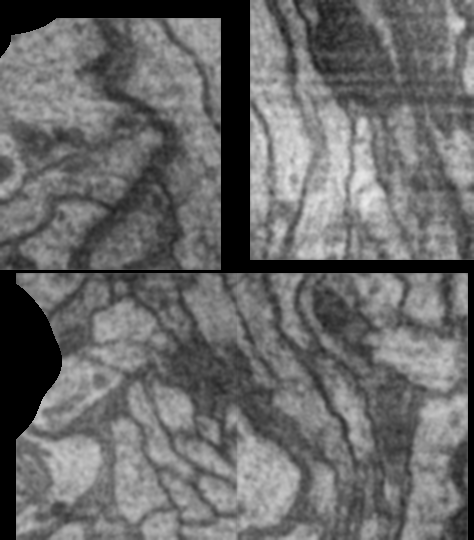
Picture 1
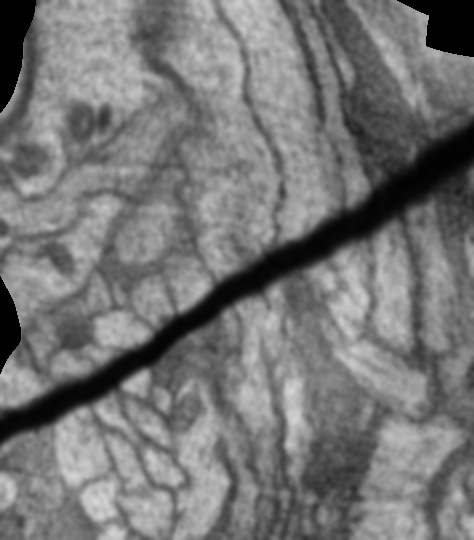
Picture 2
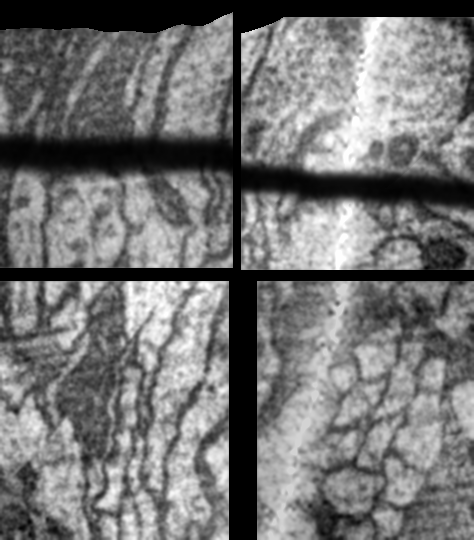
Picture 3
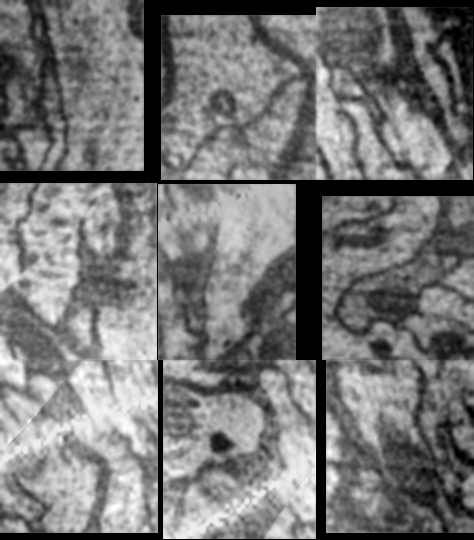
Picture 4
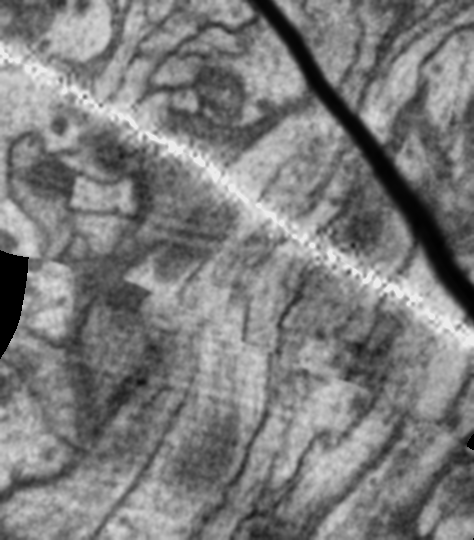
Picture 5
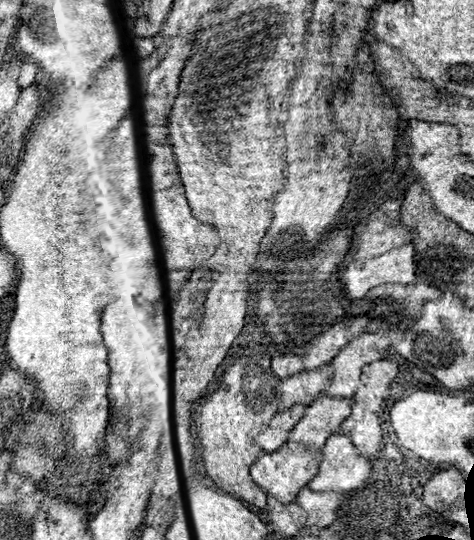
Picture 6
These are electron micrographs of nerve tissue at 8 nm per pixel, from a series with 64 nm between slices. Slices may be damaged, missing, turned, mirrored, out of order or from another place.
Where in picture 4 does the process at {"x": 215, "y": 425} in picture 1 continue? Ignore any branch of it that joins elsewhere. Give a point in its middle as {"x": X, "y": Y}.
{"x": 41, "y": 388}

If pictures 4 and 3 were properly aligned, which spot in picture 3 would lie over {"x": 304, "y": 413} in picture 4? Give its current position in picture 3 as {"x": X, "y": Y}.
{"x": 413, "y": 400}

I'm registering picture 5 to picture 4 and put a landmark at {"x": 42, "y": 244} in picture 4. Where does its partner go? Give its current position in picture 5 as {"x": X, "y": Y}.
{"x": 314, "y": 307}

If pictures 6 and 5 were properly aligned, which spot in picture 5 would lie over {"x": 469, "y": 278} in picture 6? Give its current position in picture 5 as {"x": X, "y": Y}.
{"x": 24, "y": 159}

